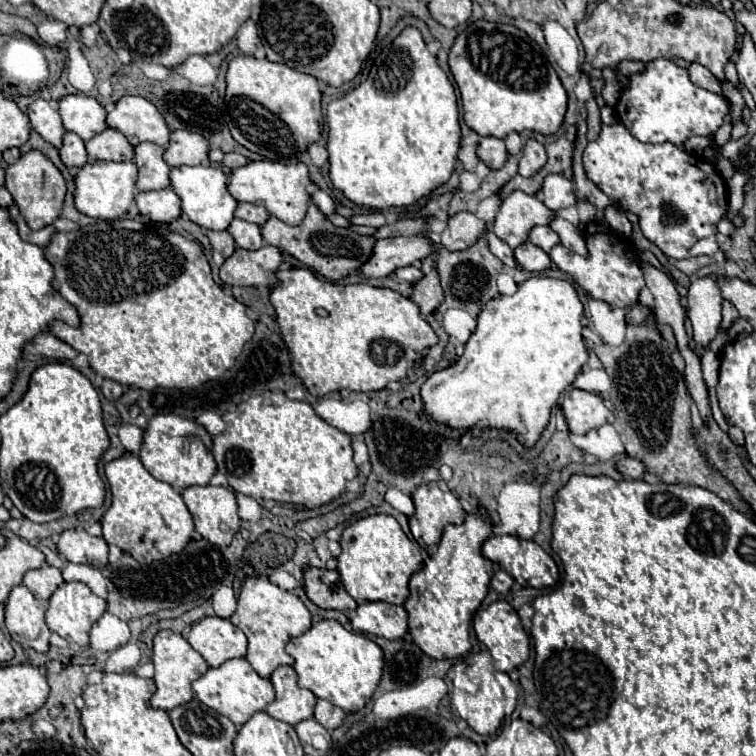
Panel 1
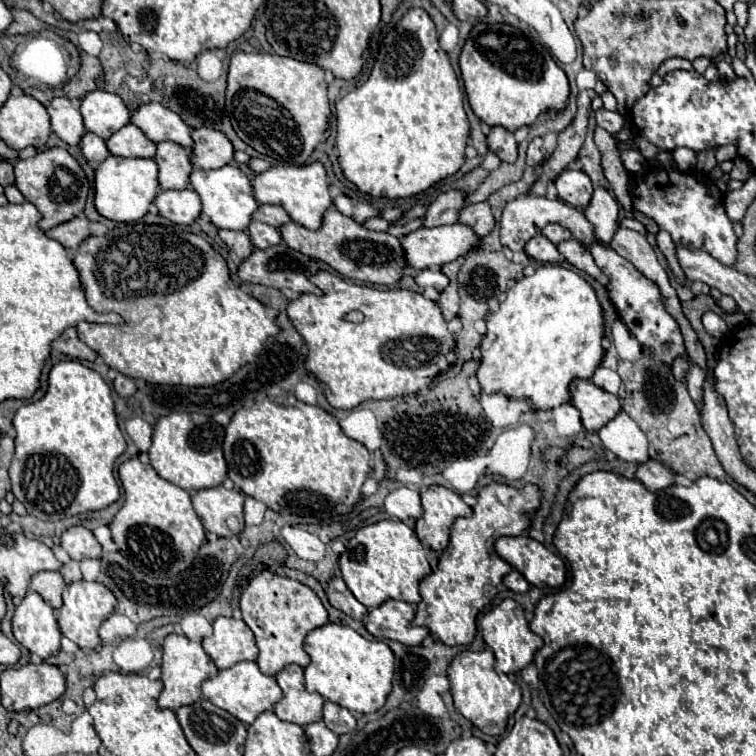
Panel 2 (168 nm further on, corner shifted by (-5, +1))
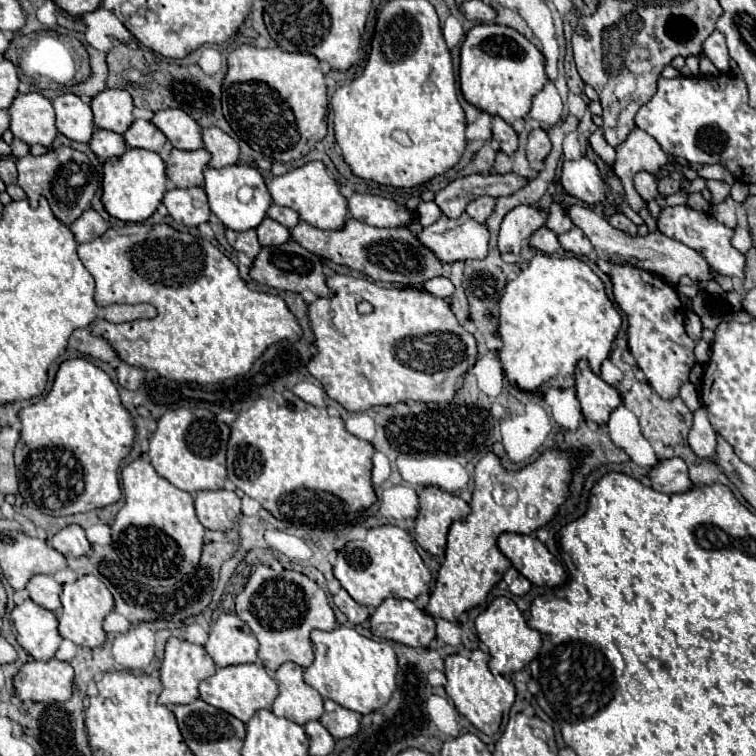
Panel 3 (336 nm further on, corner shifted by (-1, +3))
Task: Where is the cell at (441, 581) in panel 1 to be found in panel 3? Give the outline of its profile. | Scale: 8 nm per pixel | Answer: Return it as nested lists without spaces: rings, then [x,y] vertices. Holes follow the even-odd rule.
[[[545,450],[541,458],[519,472],[505,472],[495,454],[485,454],[475,466],[475,490],[471,500],[471,514],[453,522],[447,534],[445,560],[439,568],[435,588],[431,592],[425,614],[457,624],[459,616],[475,606],[485,604],[491,588],[503,578],[511,562],[497,550],[497,538],[503,532],[529,534],[545,526],[567,498],[567,484],[571,470],[577,466],[577,454],[559,450]],[[515,494],[515,500],[507,500]]]

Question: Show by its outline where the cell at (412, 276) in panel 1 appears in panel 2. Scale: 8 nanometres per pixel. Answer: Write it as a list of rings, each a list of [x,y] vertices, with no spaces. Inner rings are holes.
[[[421,270],[415,274],[415,282],[421,286],[421,288],[427,288],[427,286],[433,286],[437,288],[439,292],[447,288],[449,284],[449,278],[443,274],[443,272],[437,272],[437,270]]]

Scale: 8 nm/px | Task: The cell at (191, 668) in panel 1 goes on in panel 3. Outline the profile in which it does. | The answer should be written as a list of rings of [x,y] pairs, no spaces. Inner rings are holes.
[[[169,638],[165,646],[165,658],[161,662],[161,682],[163,682],[163,692],[159,694],[159,704],[165,706],[175,706],[175,704],[191,704],[199,698],[199,682],[213,676],[217,670],[215,662],[211,656],[205,652],[203,646],[191,644],[181,638]]]

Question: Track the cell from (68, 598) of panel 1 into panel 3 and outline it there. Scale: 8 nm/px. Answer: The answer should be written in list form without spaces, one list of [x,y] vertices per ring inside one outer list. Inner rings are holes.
[[[81,576],[73,584],[63,584],[61,604],[63,608],[59,614],[59,634],[75,642],[77,646],[85,646],[85,648],[103,646],[105,642],[103,620],[113,610],[113,596],[107,590],[107,586],[103,586],[103,582],[99,582],[99,578],[95,576]]]

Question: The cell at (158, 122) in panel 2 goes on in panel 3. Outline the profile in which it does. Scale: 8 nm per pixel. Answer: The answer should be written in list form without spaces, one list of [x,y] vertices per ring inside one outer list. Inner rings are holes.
[[[165,108],[153,114],[151,122],[167,136],[167,140],[179,150],[197,150],[203,146],[201,128],[183,110]]]

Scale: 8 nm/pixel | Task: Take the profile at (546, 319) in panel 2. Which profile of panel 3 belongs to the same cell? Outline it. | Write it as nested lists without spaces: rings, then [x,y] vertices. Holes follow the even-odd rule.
[[[537,254],[529,266],[505,286],[505,294],[499,300],[499,340],[503,346],[497,350],[501,368],[509,378],[511,386],[525,392],[537,392],[549,386],[549,380],[557,378],[559,388],[573,388],[573,370],[579,360],[587,360],[591,370],[597,374],[601,362],[609,356],[611,344],[621,328],[621,314],[615,310],[605,294],[603,282],[593,270],[577,258],[553,258]]]

